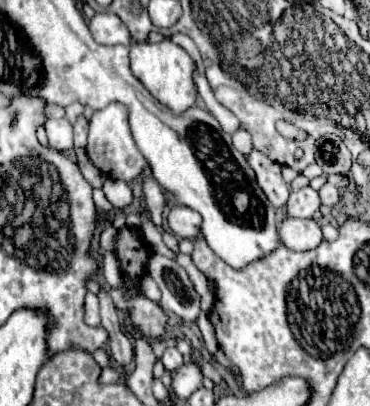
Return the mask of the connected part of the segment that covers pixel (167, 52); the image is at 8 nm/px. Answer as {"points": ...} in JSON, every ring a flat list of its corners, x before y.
{"points":[[164,38,162,42,150,44,150,42,134,42,130,46,130,62,132,62,132,74,154,94,158,102,168,106,174,114,182,114,196,102,196,86,194,86,194,60,188,56,188,52,174,44,170,38]]}

